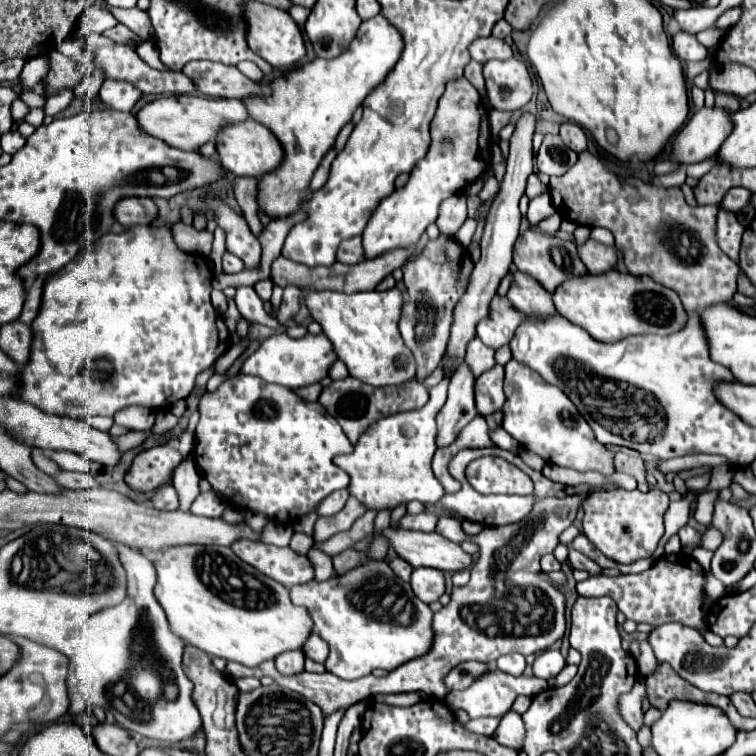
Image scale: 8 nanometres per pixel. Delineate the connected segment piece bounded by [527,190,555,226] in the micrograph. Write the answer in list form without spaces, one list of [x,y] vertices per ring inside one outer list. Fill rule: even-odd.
[[[541,192],[539,196],[535,196],[531,202],[529,202],[529,212],[527,212],[527,218],[533,226],[537,226],[543,218],[551,216],[551,212],[555,212],[553,208],[553,202],[549,198],[549,192]]]

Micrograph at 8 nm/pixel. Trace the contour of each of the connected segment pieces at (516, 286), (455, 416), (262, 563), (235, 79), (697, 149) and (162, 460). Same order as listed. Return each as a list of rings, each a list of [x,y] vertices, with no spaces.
[[[513,272],[513,284],[507,298],[527,316],[549,316],[557,312],[551,294],[537,280],[533,280],[533,276],[525,276],[525,272]]]
[[[463,364],[453,374],[449,382],[447,402],[437,414],[437,448],[449,446],[459,436],[461,428],[465,428],[465,424],[469,424],[469,420],[477,416],[475,398],[473,398],[473,382],[475,378],[471,370],[467,368],[467,364]]]
[[[239,540],[237,544],[231,544],[231,550],[243,562],[255,566],[259,572],[285,586],[305,584],[315,576],[309,558],[295,554],[291,548],[277,548],[253,540]]]
[[[197,60],[185,64],[181,70],[197,88],[197,92],[213,98],[247,98],[251,94],[267,96],[271,90],[267,84],[255,84],[243,76],[235,66],[225,66],[221,62]]]
[[[703,106],[681,128],[673,144],[673,156],[681,164],[701,162],[713,154],[725,142],[725,136],[733,130],[731,112],[727,108]]]
[[[153,446],[139,452],[133,458],[131,468],[125,474],[125,482],[131,490],[147,494],[173,478],[175,466],[181,462],[181,454],[171,446]]]

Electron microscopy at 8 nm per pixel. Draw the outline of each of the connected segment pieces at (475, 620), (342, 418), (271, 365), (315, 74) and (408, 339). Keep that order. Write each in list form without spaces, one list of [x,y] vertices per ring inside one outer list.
[[[575,494],[565,498],[539,498],[525,516],[521,524],[489,528],[485,526],[477,536],[467,538],[461,530],[461,522],[453,518],[441,518],[437,524],[437,532],[449,540],[473,540],[479,544],[479,560],[471,568],[471,580],[467,586],[453,588],[451,602],[441,608],[433,618],[435,642],[431,652],[421,658],[415,658],[397,670],[389,672],[383,678],[373,674],[359,680],[341,680],[331,672],[311,674],[301,672],[297,676],[281,676],[275,670],[273,660],[267,660],[255,668],[247,668],[237,662],[227,664],[227,674],[231,678],[243,676],[271,676],[279,686],[299,692],[307,700],[313,700],[323,716],[337,710],[347,710],[349,706],[373,696],[373,694],[391,694],[391,692],[425,692],[427,696],[445,698],[449,688],[445,688],[445,676],[465,660],[477,660],[485,664],[493,664],[499,656],[519,652],[523,656],[543,652],[553,646],[565,634],[565,598],[551,584],[551,580],[541,574],[539,558],[547,552],[553,552],[559,544],[559,536],[565,528],[569,528],[577,516],[577,510],[587,500],[587,494]]]
[[[349,376],[345,380],[337,380],[331,382],[331,386],[323,388],[321,396],[319,396],[319,404],[341,424],[343,432],[347,434],[347,438],[357,444],[359,436],[377,420],[397,414],[397,412],[409,412],[415,408],[421,408],[429,402],[429,392],[425,386],[417,384],[417,382],[407,382],[403,386],[383,386],[383,388],[375,388],[375,386],[367,386],[361,380]]]
[[[279,332],[263,340],[261,346],[249,358],[245,358],[241,372],[261,376],[265,382],[281,384],[287,388],[299,388],[299,386],[307,386],[323,380],[329,374],[329,368],[335,360],[337,360],[337,354],[333,352],[333,344],[325,334],[317,334],[317,336],[305,334],[303,338],[293,340],[285,332]]]
[[[379,14],[361,24],[349,52],[335,60],[315,58],[273,78],[269,82],[273,96],[267,96],[267,100],[243,100],[249,114],[267,126],[281,142],[281,148],[285,148],[285,160],[281,160],[283,166],[269,176],[261,176],[257,182],[257,208],[261,212],[269,218],[287,218],[301,210],[301,204],[309,200],[309,182],[323,156],[333,148],[337,134],[351,120],[355,108],[385,80],[401,52],[401,34]]]
[[[439,234],[439,238],[429,240],[427,246],[413,256],[413,260],[407,260],[401,270],[405,284],[405,304],[401,310],[399,330],[407,348],[417,360],[417,378],[423,380],[441,364],[453,322],[453,308],[469,284],[473,260],[469,250],[455,238]]]

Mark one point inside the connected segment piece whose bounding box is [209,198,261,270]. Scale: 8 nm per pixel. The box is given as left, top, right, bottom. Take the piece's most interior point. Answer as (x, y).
(240, 241)

